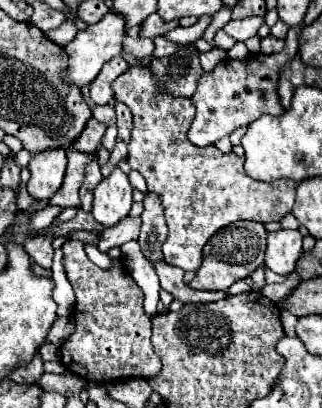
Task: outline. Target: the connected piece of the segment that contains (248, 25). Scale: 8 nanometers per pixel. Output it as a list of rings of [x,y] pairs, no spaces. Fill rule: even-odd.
[[[252,16],[252,18],[244,18],[244,20],[230,20],[230,22],[224,26],[224,32],[226,32],[228,36],[244,42],[244,40],[256,36],[256,32],[258,32],[258,28],[262,26],[262,22],[264,22],[264,18],[254,18],[254,16]]]

